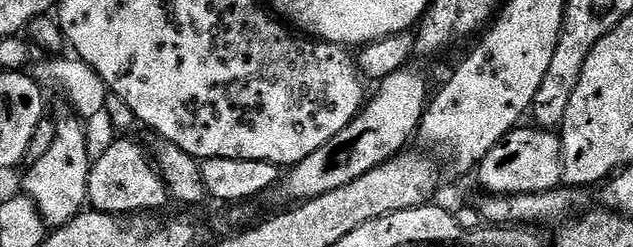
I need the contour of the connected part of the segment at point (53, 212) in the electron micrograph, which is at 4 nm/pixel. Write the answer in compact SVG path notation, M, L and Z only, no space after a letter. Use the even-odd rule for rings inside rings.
M76 113L56 116L55 141L51 144L51 149L47 149L47 157L39 157L39 161L28 164L29 172L25 175L23 187L24 194L35 201L46 228L56 229L67 225L67 221L86 210L90 166L85 119Z

